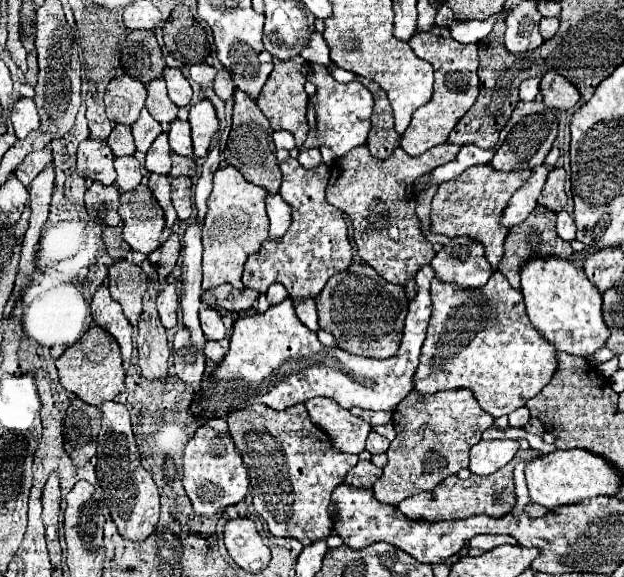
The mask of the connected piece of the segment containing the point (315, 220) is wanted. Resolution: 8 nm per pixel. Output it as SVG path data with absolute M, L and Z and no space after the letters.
M288 157L284 163L280 163L280 169L284 175L280 195L292 205L292 227L278 241L264 241L260 255L252 255L244 265L242 283L250 289L266 293L268 279L276 279L288 289L288 295L294 301L302 303L306 299L318 297L328 279L352 263L352 247L348 243L342 211L330 205L324 195L330 175L328 167L320 165L314 169L304 169L296 159Z

